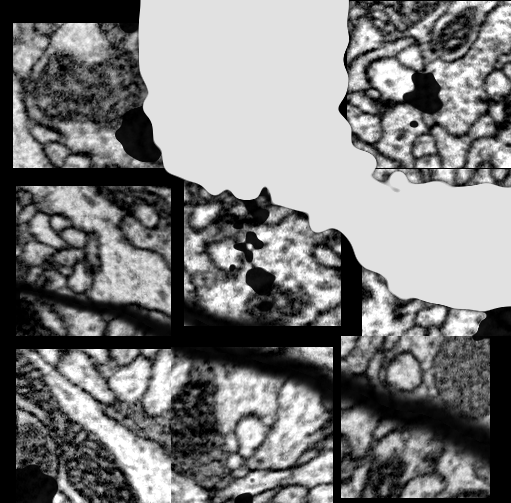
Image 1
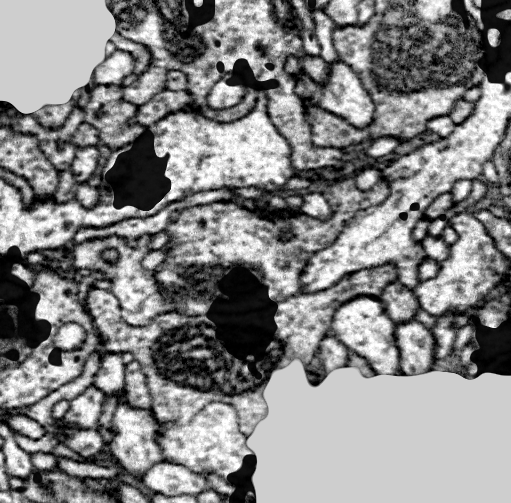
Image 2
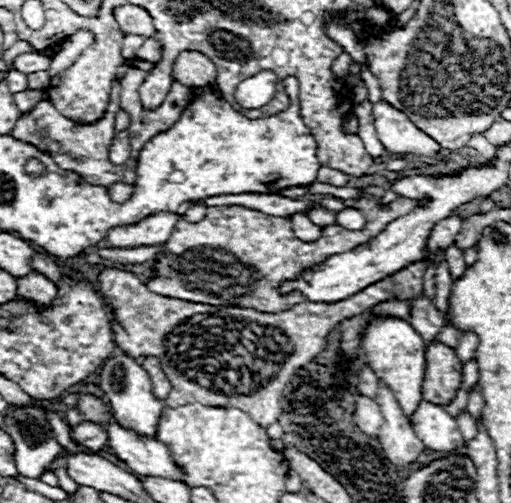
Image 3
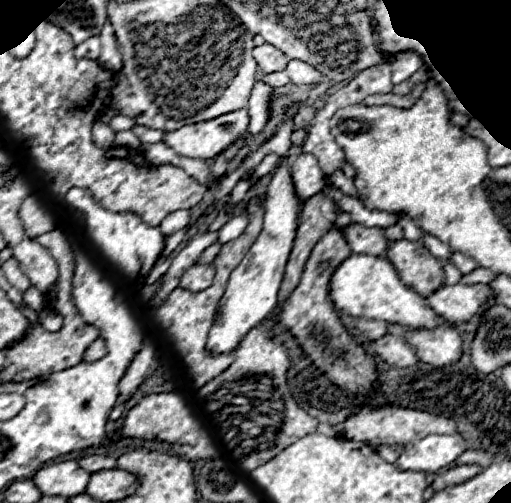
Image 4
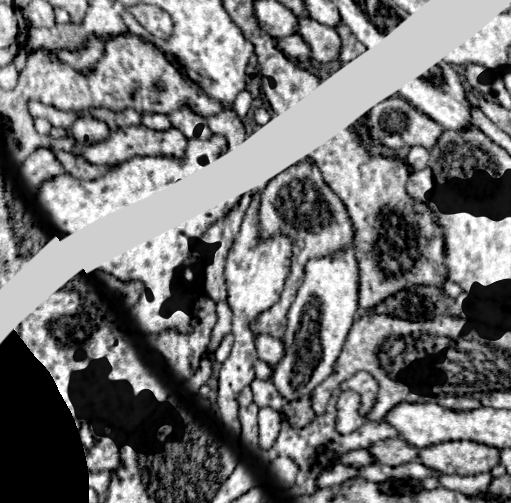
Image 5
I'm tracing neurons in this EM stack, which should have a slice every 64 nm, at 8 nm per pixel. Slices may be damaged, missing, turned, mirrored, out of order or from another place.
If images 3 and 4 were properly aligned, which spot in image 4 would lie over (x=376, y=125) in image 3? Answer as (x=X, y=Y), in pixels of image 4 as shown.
(x=173, y=149)

